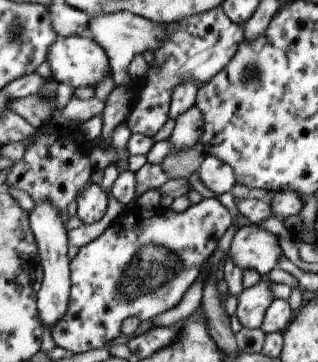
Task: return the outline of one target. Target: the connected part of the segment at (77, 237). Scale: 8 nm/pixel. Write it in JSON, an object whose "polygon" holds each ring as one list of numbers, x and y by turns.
{"polygon":[[111,194,107,195,106,212,92,224,81,224,72,230,67,230,68,246,75,246,78,249,81,246,87,245,96,237,99,237,111,222,117,218,117,214,123,211,121,205]]}

